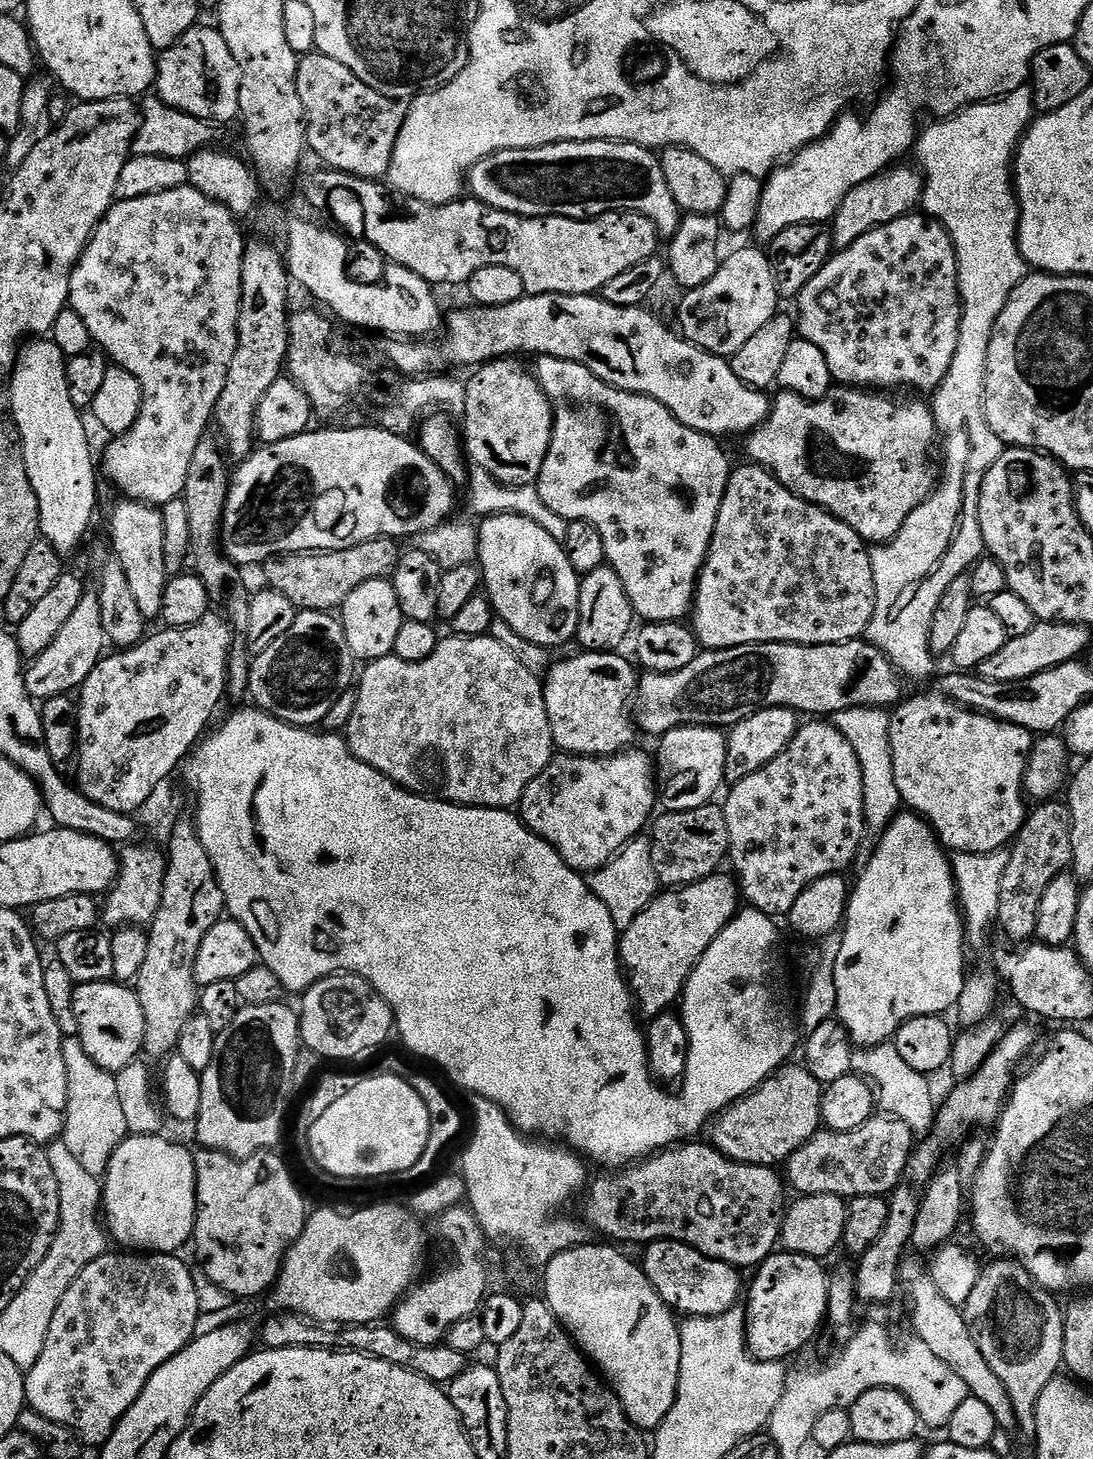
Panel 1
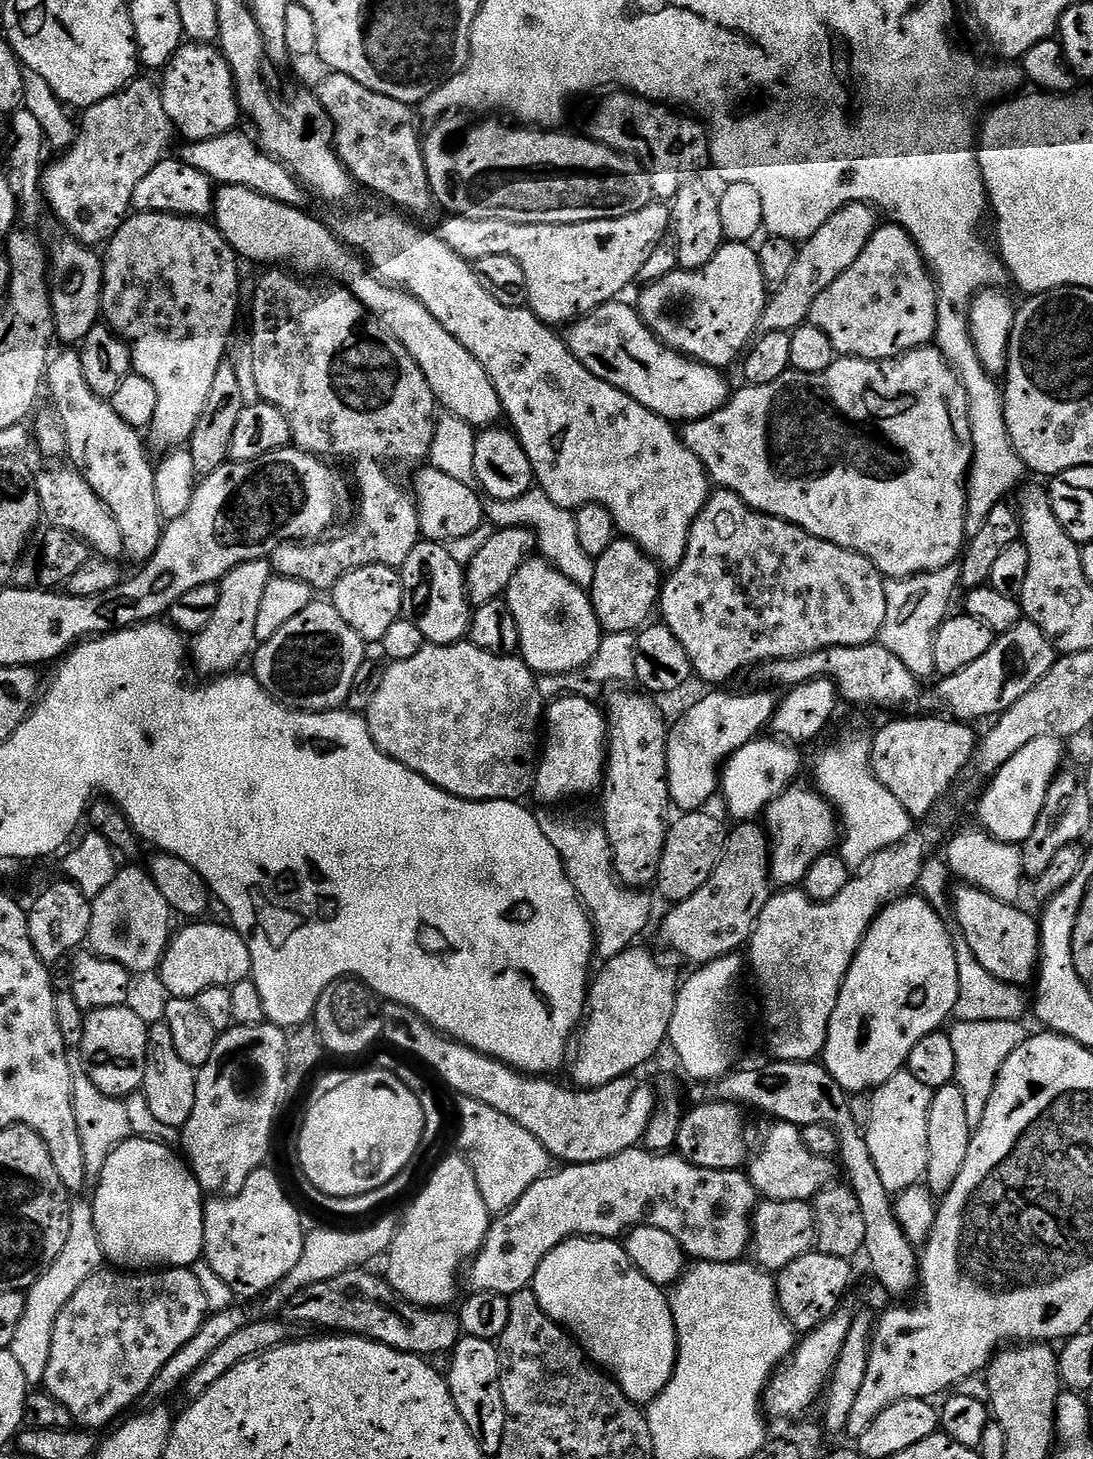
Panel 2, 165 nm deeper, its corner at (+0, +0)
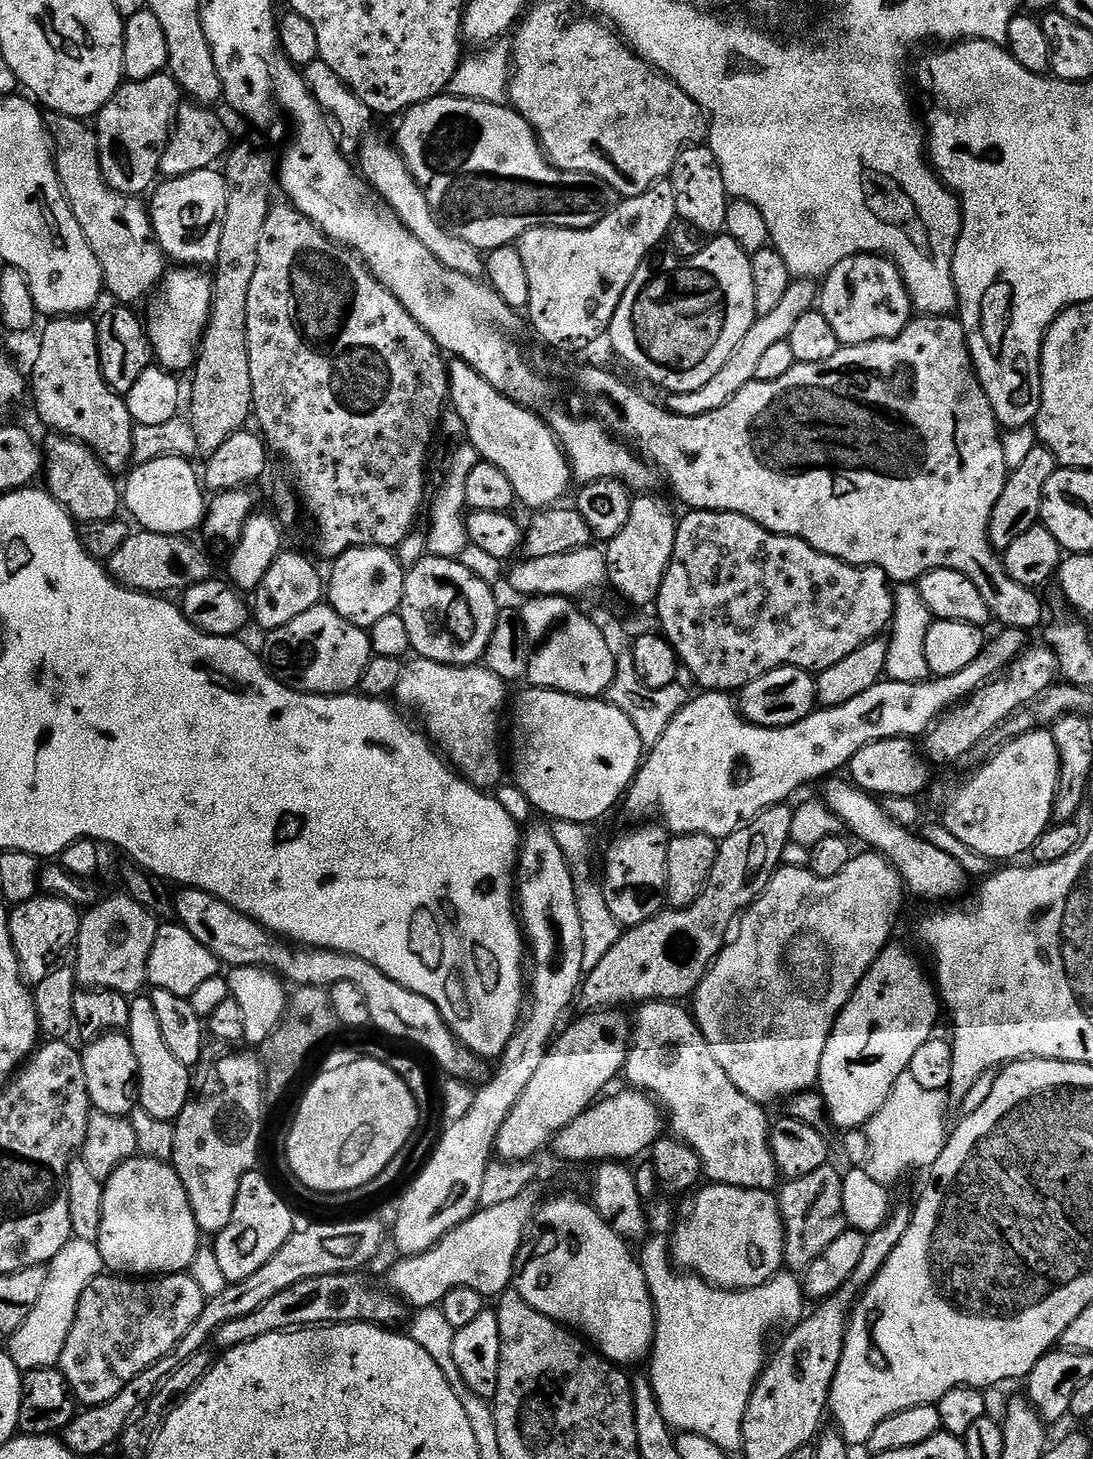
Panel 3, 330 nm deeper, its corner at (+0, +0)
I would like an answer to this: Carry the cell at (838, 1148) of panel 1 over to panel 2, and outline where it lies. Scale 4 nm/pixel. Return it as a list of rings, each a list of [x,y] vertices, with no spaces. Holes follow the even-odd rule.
[[[776,1122],[771,1126],[773,1128],[764,1136],[764,1145],[761,1146],[760,1153],[757,1156],[755,1153],[747,1165],[746,1175],[749,1182],[764,1200],[815,1200],[821,1190],[829,1187],[837,1179],[837,1165],[827,1156],[815,1156],[813,1152],[806,1150],[801,1125]]]

